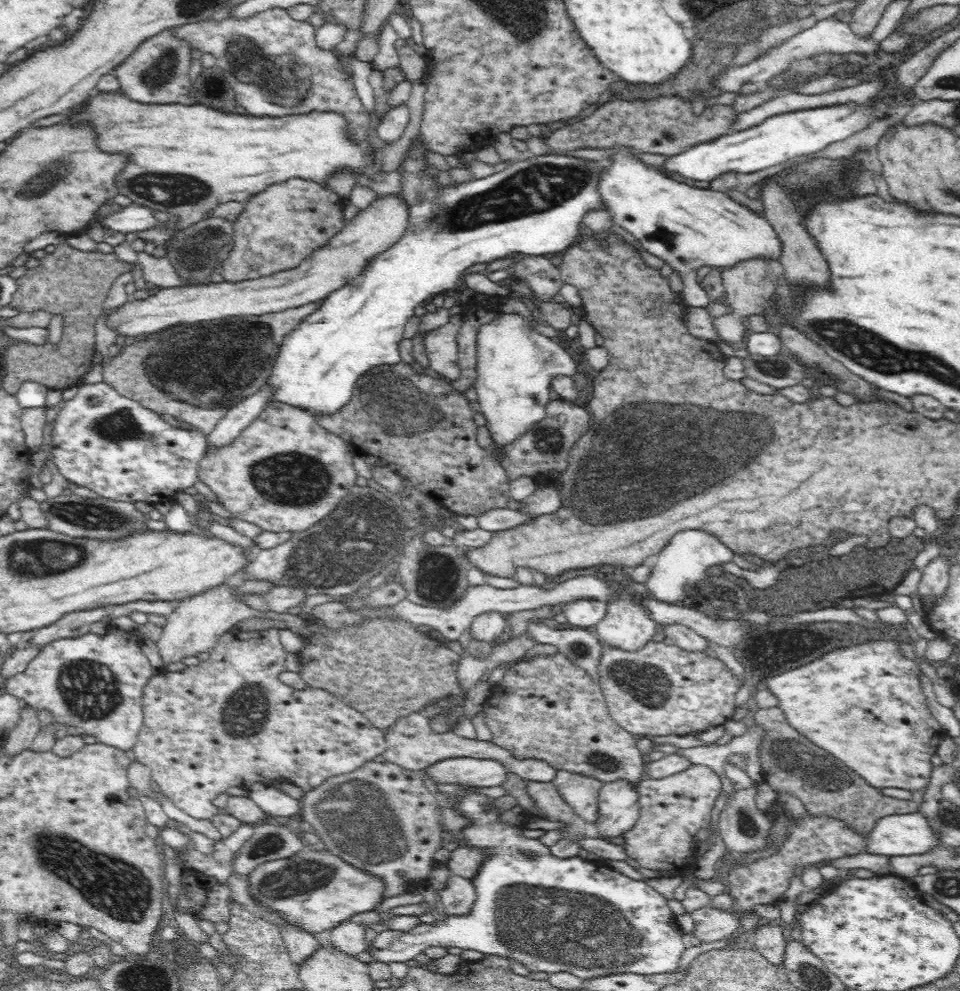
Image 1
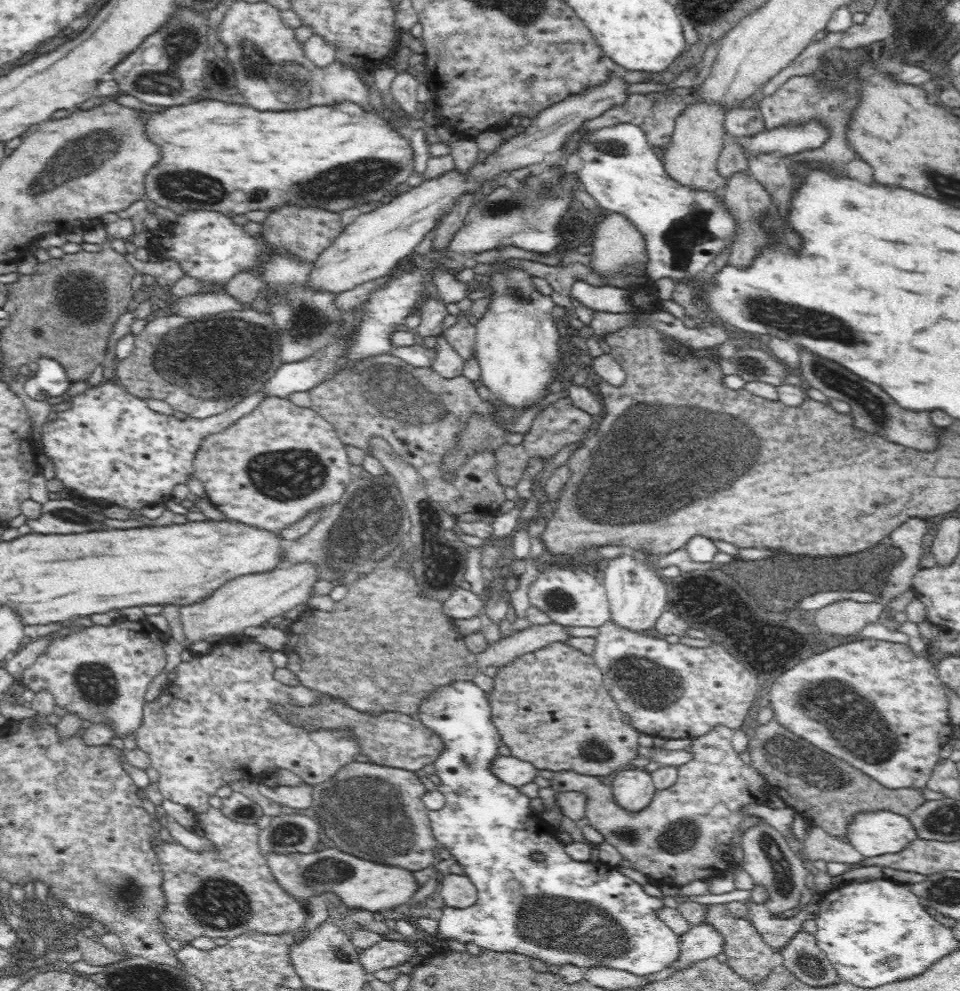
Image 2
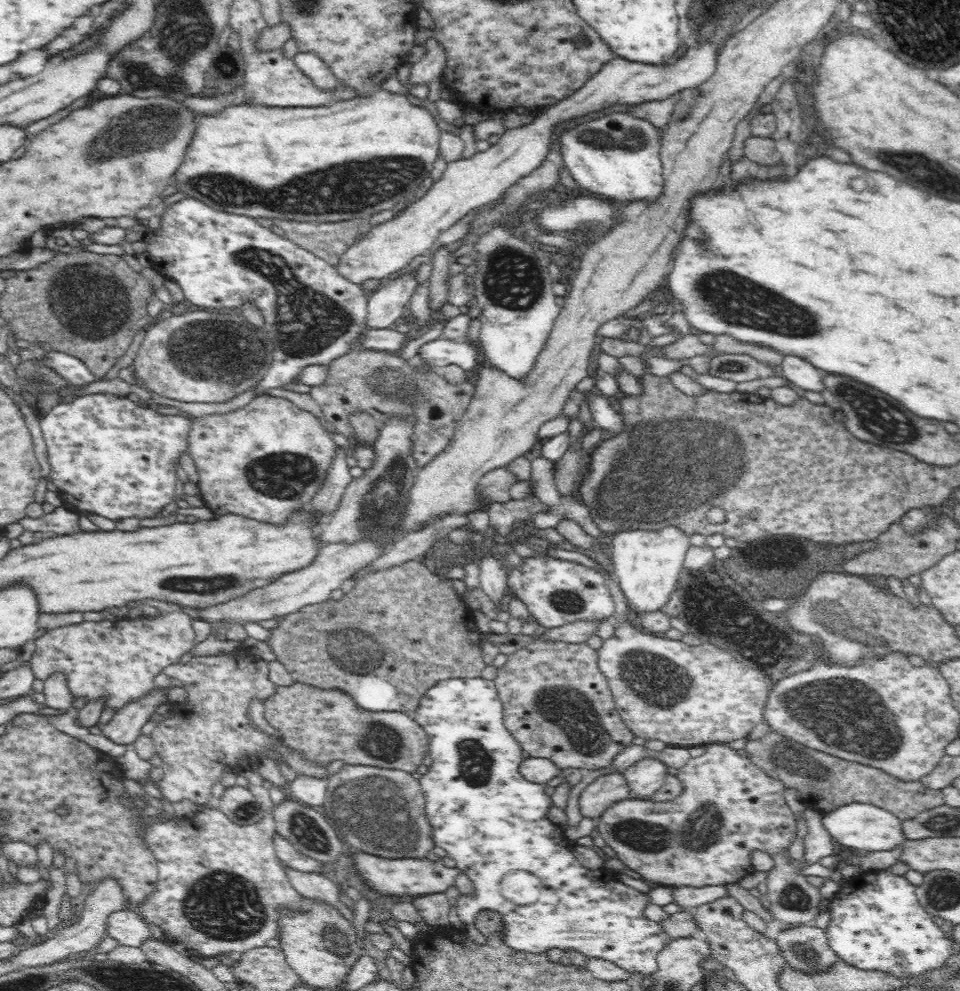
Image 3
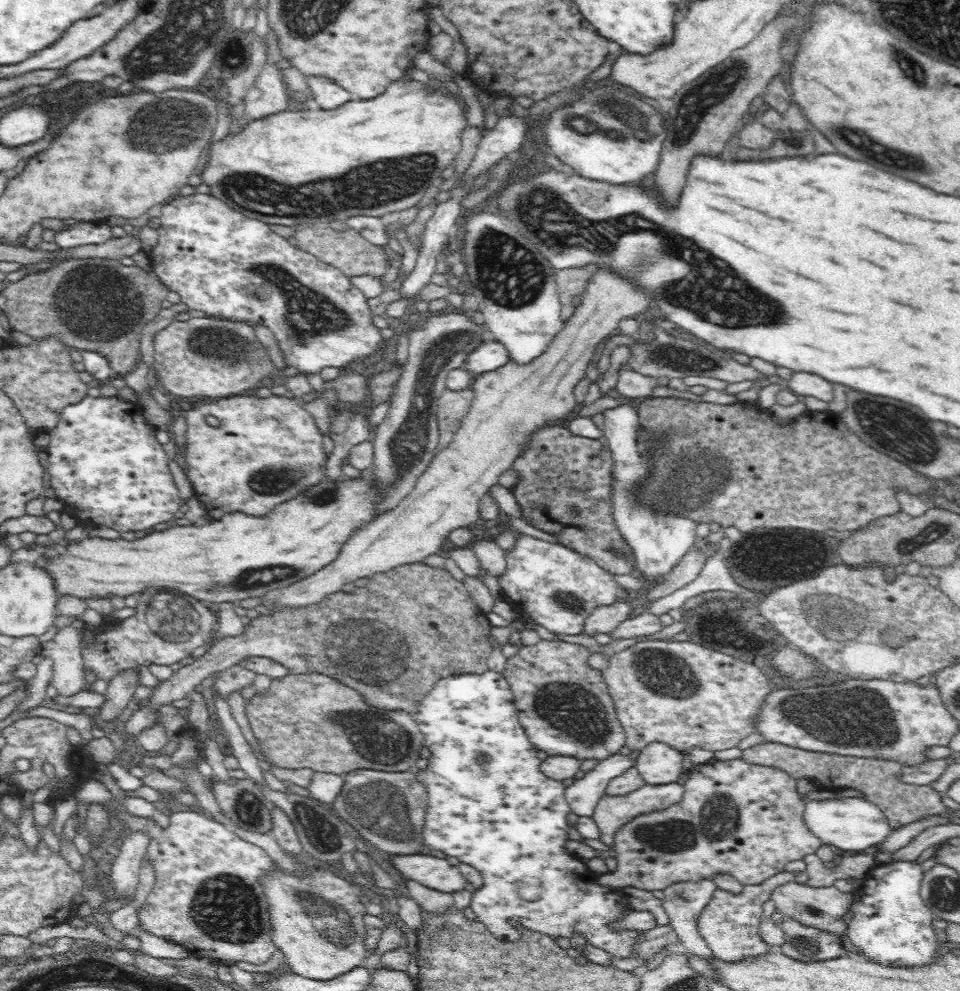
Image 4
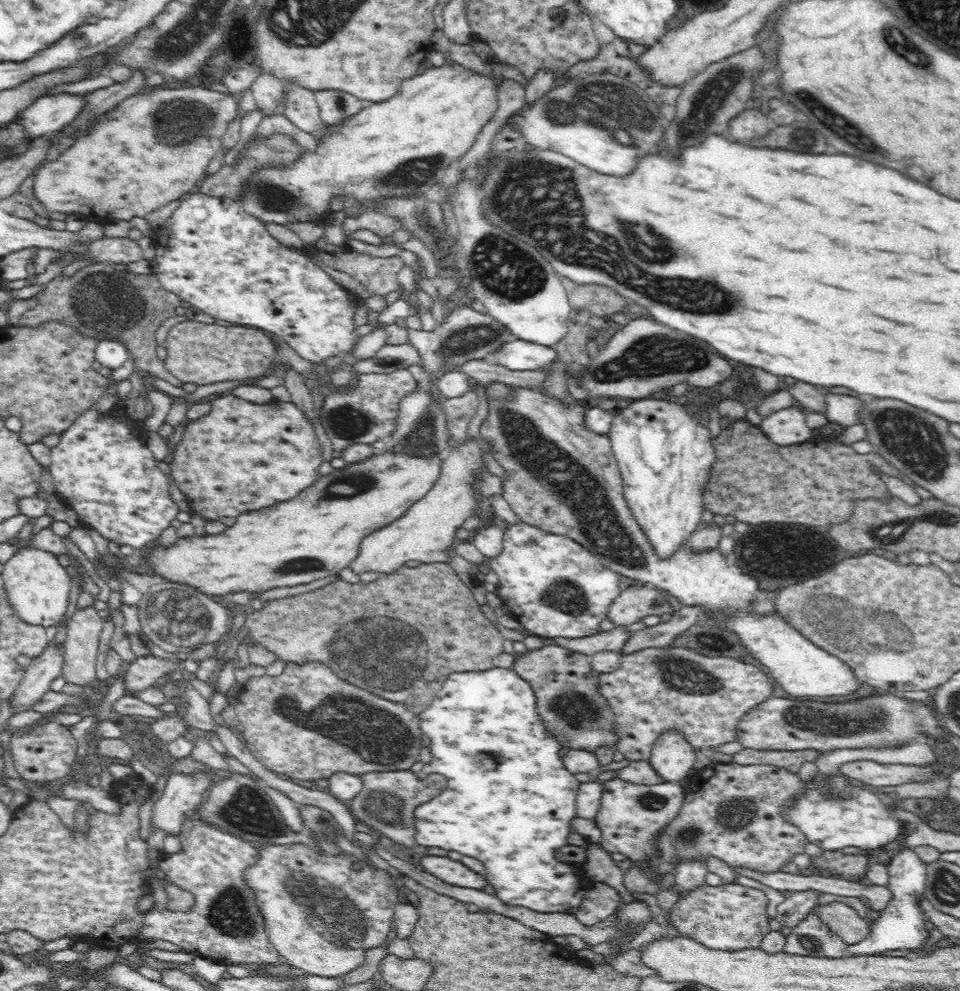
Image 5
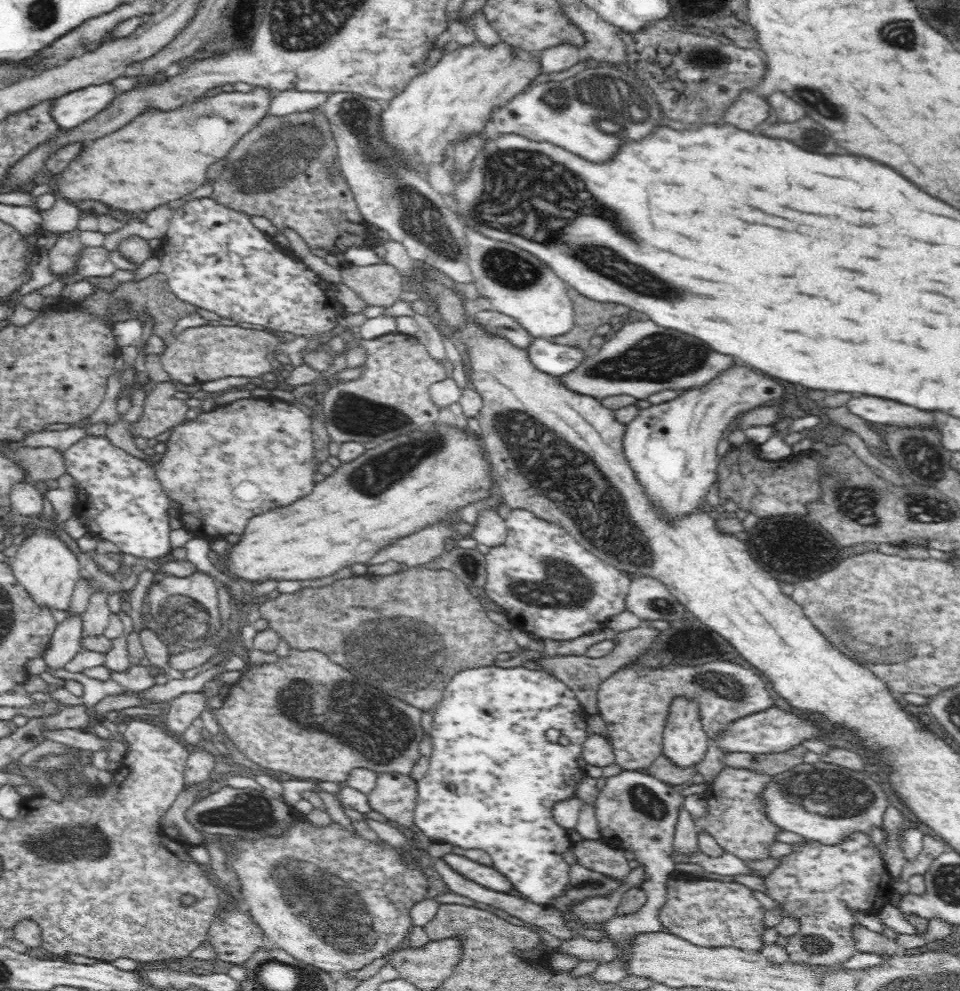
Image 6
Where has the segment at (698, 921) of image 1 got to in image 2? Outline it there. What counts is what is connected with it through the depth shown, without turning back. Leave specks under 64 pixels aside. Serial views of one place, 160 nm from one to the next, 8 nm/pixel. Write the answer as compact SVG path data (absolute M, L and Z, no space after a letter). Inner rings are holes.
M708 922L691 927L688 932L679 937L680 956L669 968L680 969L680 971L688 970L697 962L721 956L724 939L720 932Z

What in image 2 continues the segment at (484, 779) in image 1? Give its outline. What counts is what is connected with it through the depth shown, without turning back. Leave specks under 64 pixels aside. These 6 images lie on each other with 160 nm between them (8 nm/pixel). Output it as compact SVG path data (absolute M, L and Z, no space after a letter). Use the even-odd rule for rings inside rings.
M513 756L496 757L491 764L491 769L502 782L516 787L534 782L539 774L539 769L531 762Z

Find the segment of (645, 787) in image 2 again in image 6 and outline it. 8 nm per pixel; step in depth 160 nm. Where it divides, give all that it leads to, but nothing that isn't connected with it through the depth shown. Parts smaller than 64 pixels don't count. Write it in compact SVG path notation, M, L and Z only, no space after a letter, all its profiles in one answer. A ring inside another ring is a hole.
M677 697L671 703L662 738L665 756L684 769L703 760L710 744L700 721L699 702Z

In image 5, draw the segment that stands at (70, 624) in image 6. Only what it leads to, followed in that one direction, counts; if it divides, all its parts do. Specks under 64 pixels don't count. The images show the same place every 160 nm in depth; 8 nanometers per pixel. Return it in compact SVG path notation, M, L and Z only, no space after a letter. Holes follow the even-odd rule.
M50 640L40 656L33 658L25 670L21 683L13 694L11 704L13 714L28 710L40 700L42 694L50 693L50 683L61 676L65 648L63 642Z

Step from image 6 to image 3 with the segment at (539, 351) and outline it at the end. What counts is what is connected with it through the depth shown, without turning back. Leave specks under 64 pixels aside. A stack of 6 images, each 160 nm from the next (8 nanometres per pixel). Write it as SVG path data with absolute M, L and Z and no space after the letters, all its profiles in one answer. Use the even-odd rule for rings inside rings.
M438 338L420 348L420 359L426 359L428 365L439 369L456 365L464 371L472 371L478 366L480 346L474 343L451 342L450 339Z

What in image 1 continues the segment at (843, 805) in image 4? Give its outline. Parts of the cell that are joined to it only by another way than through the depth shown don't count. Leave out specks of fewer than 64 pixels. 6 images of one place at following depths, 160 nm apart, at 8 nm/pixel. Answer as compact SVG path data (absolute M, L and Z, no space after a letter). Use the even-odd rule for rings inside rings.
M908 813L878 818L868 832L868 850L886 857L928 853L941 840L924 814Z

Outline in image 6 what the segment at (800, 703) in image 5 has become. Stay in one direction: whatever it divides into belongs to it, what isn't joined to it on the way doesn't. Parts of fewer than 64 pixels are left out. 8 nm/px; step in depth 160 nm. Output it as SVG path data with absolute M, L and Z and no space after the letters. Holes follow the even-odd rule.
M774 704L765 711L758 711L754 714L739 718L724 728L724 731L712 740L712 744L722 750L722 752L747 752L750 754L768 754L784 752L790 750L792 746L801 744L802 740L810 740L820 736L820 728L804 720L802 716L794 716L782 710L776 710Z

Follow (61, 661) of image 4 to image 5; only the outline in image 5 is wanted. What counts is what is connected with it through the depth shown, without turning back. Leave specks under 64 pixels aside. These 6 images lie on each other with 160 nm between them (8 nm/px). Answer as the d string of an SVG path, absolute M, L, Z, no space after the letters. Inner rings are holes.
M95 606L76 610L68 620L68 632L63 641L65 648L62 672L68 683L81 689L96 680L96 658L104 630L104 620Z

